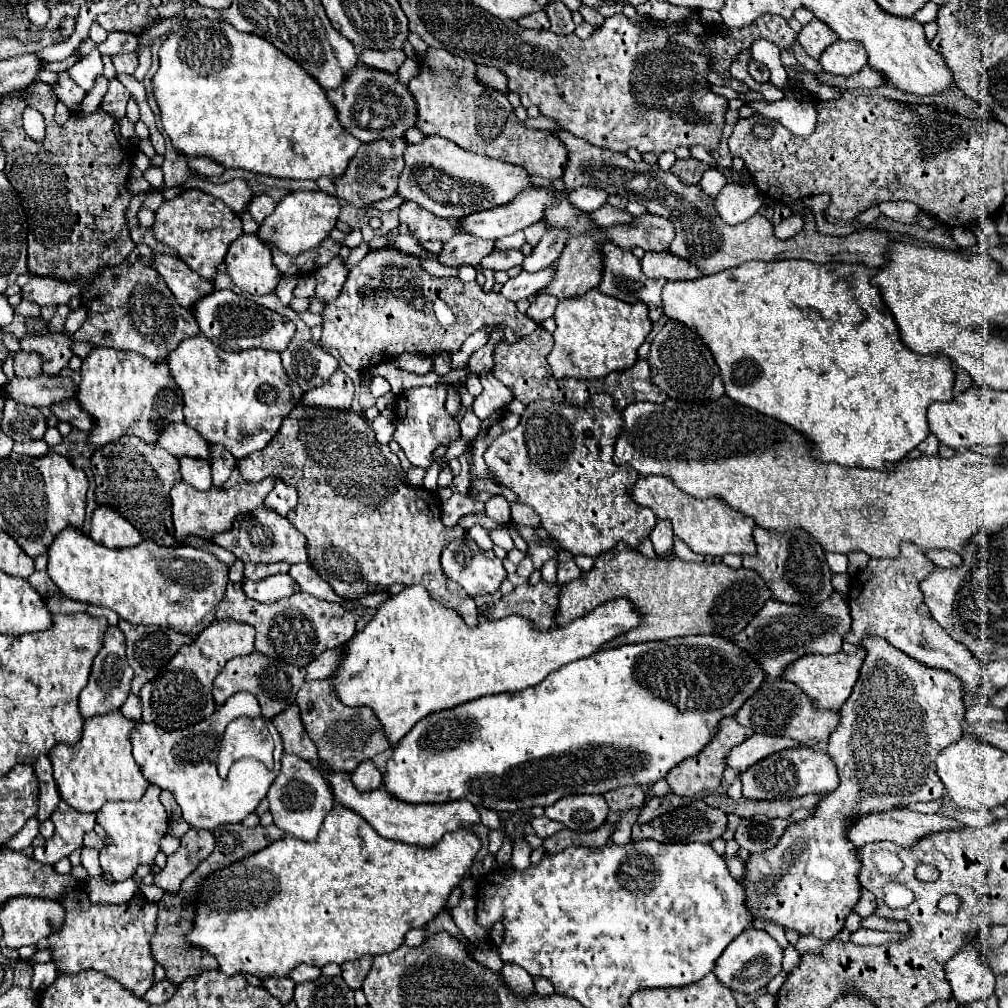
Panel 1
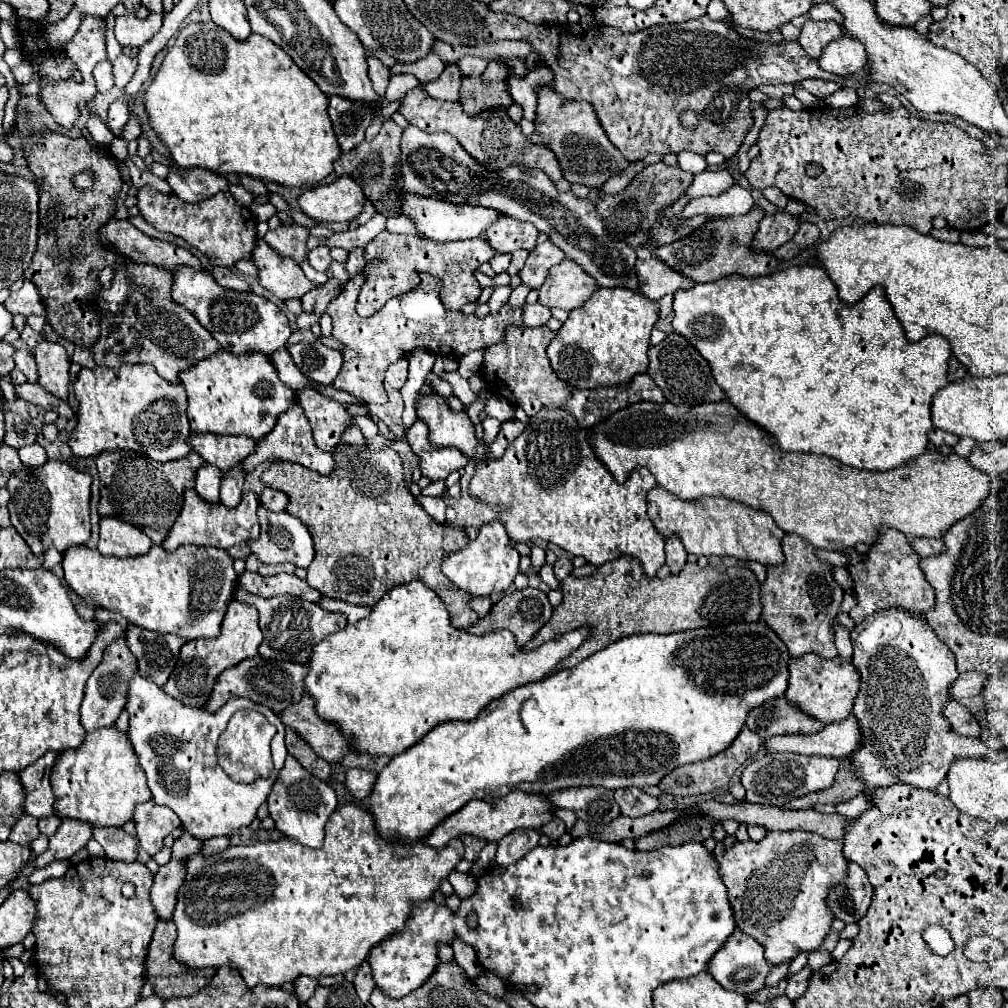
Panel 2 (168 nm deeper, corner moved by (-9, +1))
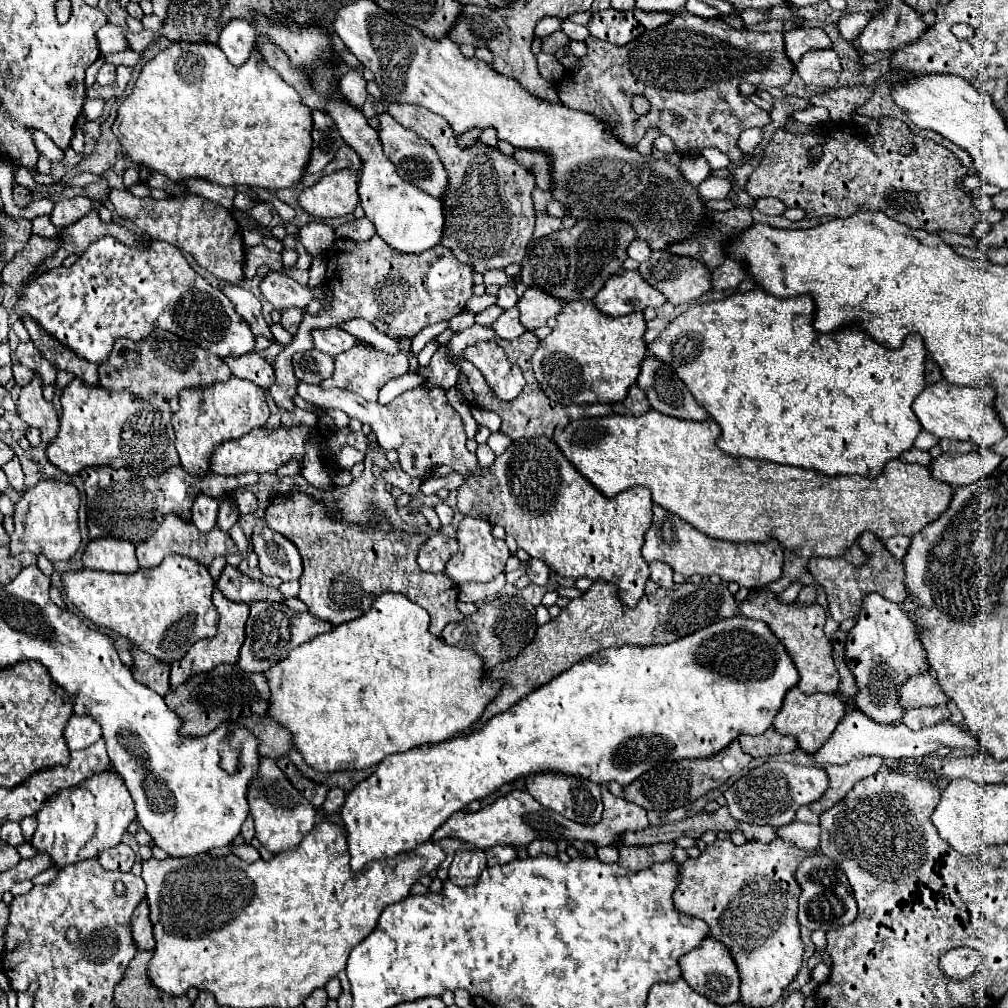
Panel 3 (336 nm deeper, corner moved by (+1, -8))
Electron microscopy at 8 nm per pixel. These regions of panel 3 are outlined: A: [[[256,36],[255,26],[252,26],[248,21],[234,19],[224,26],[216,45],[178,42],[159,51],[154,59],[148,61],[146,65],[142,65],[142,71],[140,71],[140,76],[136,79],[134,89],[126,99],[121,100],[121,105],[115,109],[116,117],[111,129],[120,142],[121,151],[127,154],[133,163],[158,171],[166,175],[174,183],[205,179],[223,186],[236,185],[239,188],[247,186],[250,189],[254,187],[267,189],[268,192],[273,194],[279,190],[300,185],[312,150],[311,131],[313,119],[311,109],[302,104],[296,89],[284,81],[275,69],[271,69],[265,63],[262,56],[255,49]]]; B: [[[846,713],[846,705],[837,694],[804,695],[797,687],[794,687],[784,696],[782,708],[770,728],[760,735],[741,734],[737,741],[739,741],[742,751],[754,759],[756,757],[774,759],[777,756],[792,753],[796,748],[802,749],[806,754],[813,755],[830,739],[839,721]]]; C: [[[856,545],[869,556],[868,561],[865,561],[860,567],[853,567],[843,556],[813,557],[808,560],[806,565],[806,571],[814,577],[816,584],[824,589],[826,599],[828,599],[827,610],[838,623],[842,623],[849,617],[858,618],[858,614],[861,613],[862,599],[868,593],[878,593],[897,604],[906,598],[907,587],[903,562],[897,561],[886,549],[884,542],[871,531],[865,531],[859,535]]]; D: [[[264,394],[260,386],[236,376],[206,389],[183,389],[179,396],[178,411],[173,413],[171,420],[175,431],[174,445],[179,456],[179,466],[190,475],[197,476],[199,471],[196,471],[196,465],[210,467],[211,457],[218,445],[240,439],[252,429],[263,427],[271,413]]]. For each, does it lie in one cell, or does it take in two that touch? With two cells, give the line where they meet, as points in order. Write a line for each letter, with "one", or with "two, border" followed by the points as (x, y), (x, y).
A: two, border (217, 44), (226, 59), (236, 66), (247, 61), (251, 51), (254, 49)
B: two, border (772, 726), (781, 734), (793, 736), (797, 741), (798, 747)
C: one
D: one

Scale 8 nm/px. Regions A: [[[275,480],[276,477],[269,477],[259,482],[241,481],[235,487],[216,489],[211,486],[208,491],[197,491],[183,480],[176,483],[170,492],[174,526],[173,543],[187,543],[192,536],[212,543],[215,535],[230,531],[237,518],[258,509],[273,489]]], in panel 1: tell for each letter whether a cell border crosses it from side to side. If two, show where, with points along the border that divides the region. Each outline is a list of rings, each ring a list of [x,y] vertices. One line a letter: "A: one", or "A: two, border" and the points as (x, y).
A: one

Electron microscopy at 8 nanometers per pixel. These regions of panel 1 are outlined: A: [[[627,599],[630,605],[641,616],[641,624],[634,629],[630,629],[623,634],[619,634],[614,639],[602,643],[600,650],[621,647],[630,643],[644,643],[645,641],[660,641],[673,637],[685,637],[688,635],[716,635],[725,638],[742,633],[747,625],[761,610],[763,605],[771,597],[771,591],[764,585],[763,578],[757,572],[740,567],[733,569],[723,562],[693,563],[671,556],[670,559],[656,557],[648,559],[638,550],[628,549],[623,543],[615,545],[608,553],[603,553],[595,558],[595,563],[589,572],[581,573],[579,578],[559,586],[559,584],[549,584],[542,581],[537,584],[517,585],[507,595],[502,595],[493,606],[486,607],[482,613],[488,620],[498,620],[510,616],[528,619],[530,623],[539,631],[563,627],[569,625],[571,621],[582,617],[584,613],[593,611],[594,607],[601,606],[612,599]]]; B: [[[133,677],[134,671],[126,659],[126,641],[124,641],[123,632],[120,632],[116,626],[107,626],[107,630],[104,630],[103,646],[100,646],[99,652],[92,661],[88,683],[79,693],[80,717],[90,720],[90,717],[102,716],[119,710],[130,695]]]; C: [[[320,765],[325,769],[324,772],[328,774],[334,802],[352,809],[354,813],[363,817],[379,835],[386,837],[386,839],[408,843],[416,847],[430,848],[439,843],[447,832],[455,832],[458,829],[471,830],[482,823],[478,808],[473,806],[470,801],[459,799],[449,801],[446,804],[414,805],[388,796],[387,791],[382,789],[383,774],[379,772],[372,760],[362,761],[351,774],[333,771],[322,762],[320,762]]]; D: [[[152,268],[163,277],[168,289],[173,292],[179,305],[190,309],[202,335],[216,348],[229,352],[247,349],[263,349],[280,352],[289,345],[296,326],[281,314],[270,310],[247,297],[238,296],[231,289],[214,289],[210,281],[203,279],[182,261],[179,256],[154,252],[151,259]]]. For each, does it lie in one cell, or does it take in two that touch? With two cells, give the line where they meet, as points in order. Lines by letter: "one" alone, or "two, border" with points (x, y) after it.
A: two, border (560, 586), (554, 613), (553, 624), (555, 626)
B: one
C: two, border (350, 774), (349, 780), (359, 790), (381, 788)
D: two, border (214, 289), (198, 297), (191, 304), (191, 309)

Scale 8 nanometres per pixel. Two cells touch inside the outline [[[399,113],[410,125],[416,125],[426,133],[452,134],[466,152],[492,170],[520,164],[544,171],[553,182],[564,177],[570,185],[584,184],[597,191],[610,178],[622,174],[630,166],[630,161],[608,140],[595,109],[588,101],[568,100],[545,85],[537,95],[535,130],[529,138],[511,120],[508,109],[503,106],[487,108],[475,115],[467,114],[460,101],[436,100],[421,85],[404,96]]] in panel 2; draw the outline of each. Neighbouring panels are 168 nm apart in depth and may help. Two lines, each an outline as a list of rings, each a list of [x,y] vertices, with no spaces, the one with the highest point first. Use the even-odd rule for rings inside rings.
[[[418,85],[404,96],[399,113],[410,122],[410,125],[416,125],[426,133],[445,132],[452,134],[466,152],[469,152],[480,163],[487,164],[492,170],[520,164],[544,171],[553,182],[558,182],[563,178],[560,163],[557,163],[556,155],[553,155],[552,149],[533,143],[527,138],[520,130],[520,126],[508,116],[508,109],[503,106],[487,108],[480,113],[471,115],[464,112],[460,101],[436,100],[429,96],[421,85]]]
[[[545,85],[537,95],[535,130],[529,139],[552,149],[563,177],[570,185],[584,184],[592,191],[597,191],[610,178],[622,174],[630,166],[630,161],[608,140],[595,109],[588,101],[568,100]]]

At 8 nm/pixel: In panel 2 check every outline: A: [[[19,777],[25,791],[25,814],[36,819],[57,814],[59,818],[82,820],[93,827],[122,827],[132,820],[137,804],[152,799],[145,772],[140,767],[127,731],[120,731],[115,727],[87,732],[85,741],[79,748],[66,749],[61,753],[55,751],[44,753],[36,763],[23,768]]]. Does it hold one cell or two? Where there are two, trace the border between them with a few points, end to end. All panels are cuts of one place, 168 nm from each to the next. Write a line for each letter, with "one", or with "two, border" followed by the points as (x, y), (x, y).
A: two, border (59, 753), (49, 775), (51, 789), (55, 797), (54, 811), (56, 813)

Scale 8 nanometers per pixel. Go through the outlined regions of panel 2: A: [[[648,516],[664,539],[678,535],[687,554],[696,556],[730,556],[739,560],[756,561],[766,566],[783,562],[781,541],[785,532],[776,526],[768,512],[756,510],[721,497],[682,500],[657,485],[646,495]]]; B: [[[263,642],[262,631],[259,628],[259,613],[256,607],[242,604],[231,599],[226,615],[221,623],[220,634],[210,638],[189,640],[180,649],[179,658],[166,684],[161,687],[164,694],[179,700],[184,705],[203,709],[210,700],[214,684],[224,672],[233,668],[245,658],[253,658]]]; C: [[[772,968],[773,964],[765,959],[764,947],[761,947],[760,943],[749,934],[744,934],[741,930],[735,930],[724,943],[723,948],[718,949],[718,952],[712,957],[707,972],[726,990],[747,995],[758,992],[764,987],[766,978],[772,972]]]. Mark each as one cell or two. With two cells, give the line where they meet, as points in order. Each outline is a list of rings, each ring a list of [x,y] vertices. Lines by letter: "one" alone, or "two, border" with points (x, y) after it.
A: one
B: one
C: one

